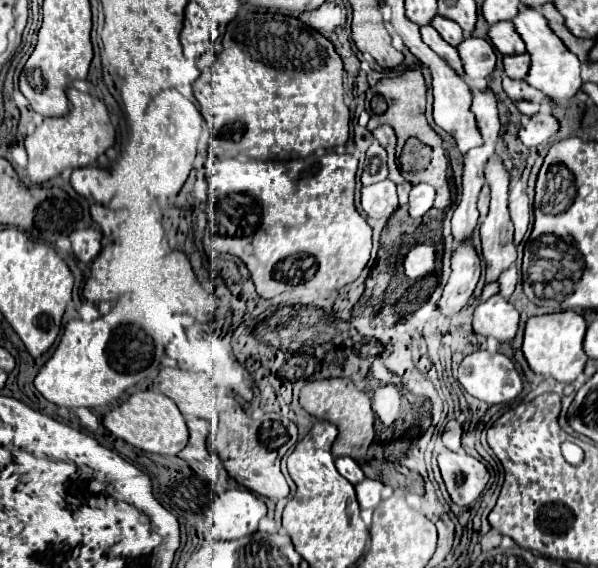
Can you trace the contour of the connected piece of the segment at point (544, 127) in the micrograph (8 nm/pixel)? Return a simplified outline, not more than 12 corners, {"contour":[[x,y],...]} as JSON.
{"contour":[[536,112],[522,122],[518,136],[530,148],[558,130],[550,112]]}

